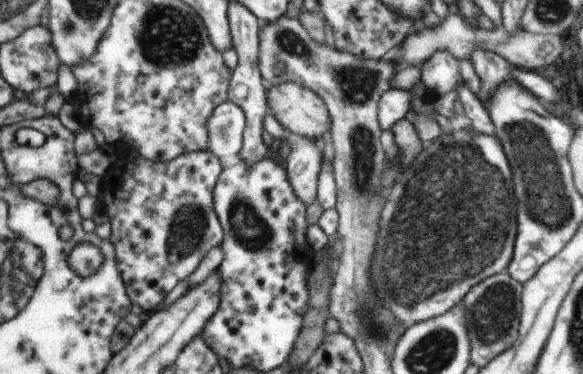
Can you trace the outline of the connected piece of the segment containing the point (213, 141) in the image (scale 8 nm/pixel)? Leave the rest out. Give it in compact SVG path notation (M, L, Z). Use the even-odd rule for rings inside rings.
M225 101L208 119L208 150L225 161L234 161L243 143L247 121L244 111L234 102Z

